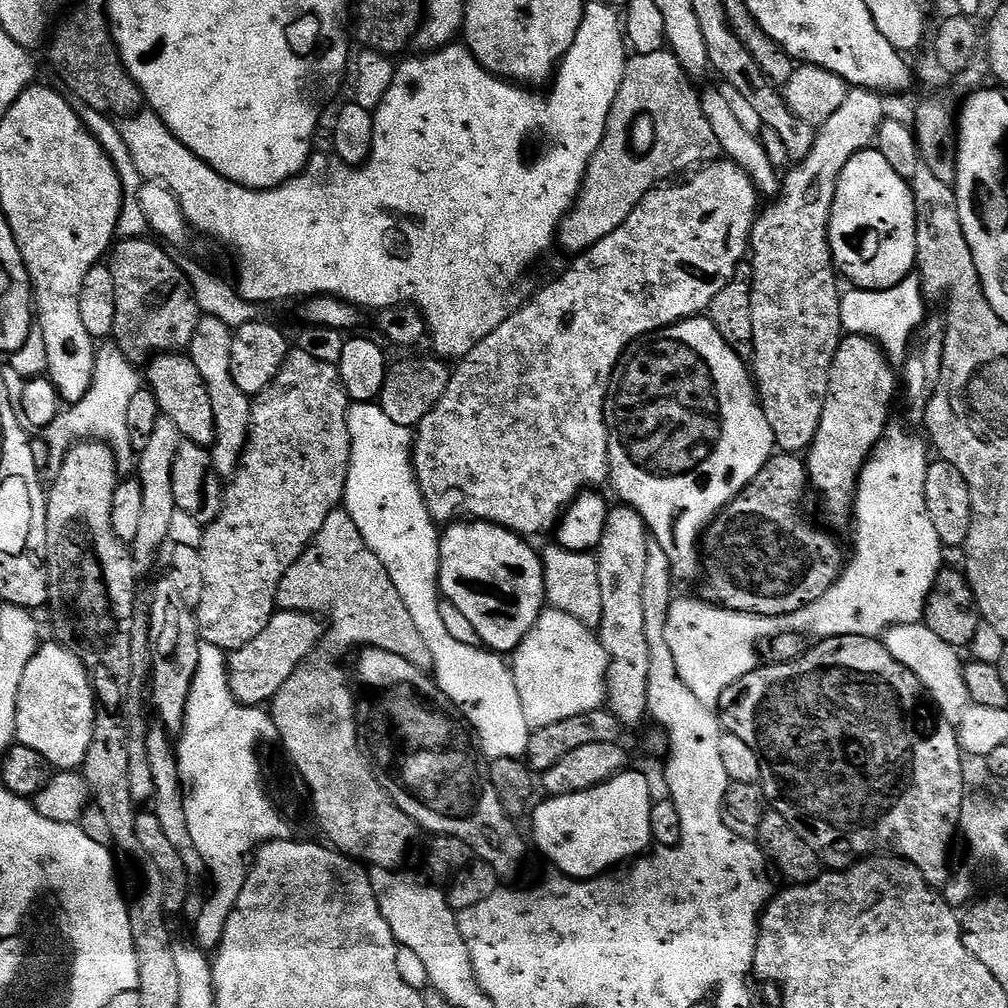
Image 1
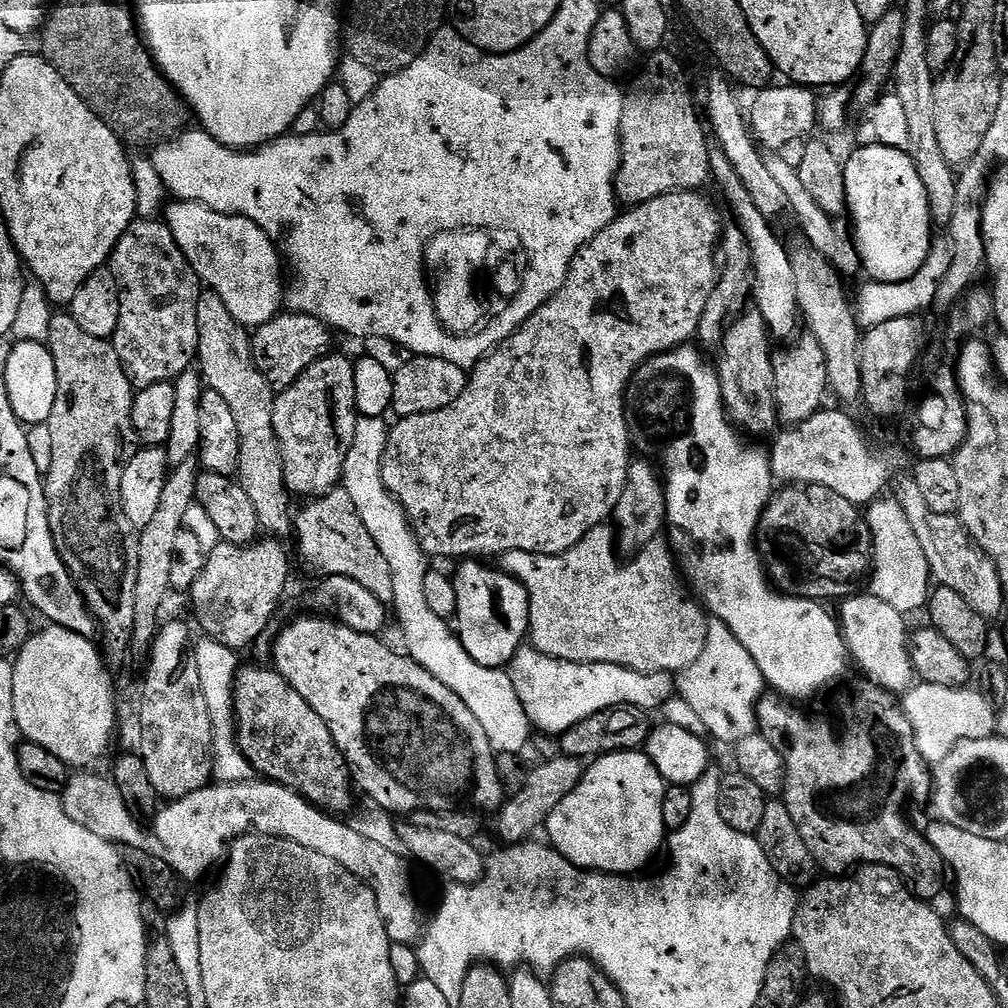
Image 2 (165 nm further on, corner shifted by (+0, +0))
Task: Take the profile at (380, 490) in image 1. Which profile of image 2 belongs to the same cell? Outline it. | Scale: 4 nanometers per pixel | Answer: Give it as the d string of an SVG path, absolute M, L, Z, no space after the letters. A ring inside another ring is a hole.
M360 416L357 419L354 442L350 446L350 454L346 454L342 487L350 494L354 506L358 506L358 518L362 518L366 530L370 530L370 538L374 538L378 550L382 550L382 558L386 558L390 566L390 574L394 574L391 605L395 619L397 616L404 627L403 647L414 662L430 670L430 674L434 674L442 686L450 686L450 690L454 690L454 694L458 694L458 698L470 706L474 718L482 722L482 730L486 730L486 738L490 738L493 752L523 753L527 744L529 747L528 735L533 735L534 727L519 701L509 673L504 668L487 668L474 662L474 658L466 654L459 635L450 627L449 621L438 618L438 614L431 612L430 605L426 603L426 574L430 570L430 558L418 542L408 513L390 494L382 478L389 431L389 421L383 416Z

